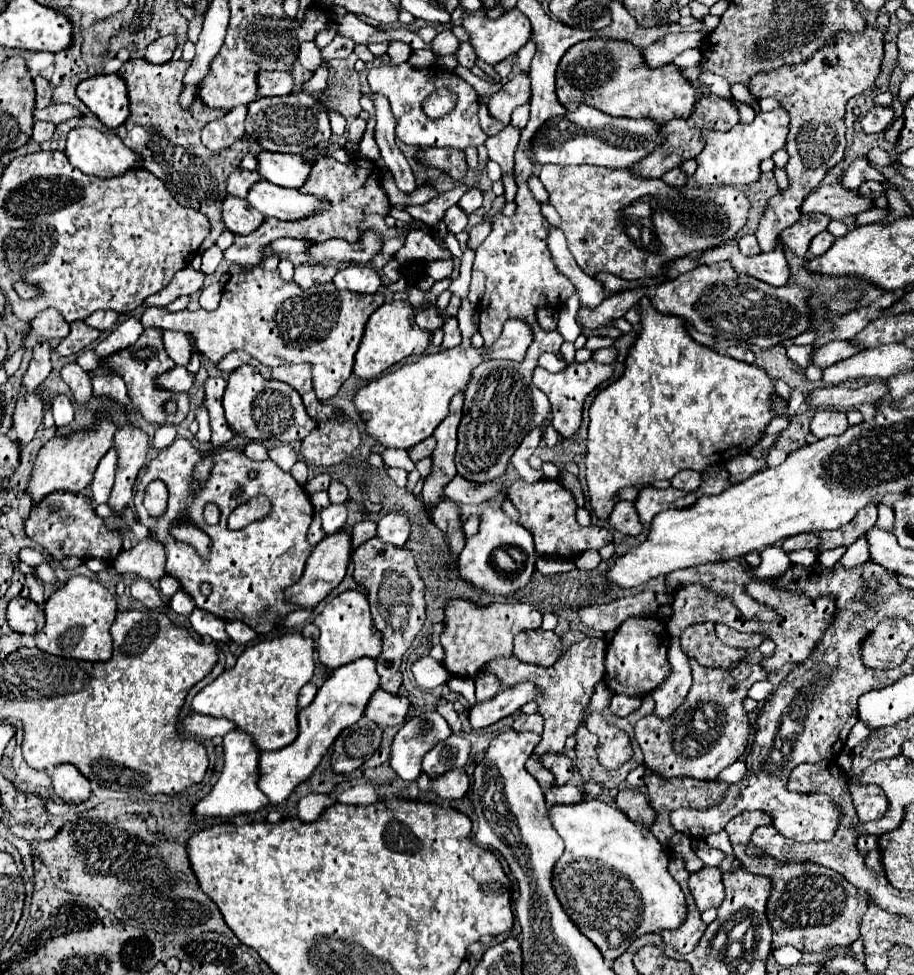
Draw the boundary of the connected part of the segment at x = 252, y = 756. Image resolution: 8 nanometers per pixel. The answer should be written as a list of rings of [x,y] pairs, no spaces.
[[[237,729],[229,731],[223,737],[223,755],[225,755],[223,757],[225,765],[223,765],[221,777],[203,799],[195,801],[195,805],[193,805],[195,817],[235,817],[241,813],[255,813],[261,807],[269,805],[269,801],[257,787],[259,751],[257,751],[257,747],[253,747],[253,741],[249,739],[249,735],[245,735],[243,731],[237,731]]]

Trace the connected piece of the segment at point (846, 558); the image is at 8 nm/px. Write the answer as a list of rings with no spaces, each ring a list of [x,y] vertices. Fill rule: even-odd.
[[[863,535],[863,537],[859,537],[853,545],[847,547],[847,553],[845,553],[839,561],[841,561],[841,565],[845,565],[845,567],[855,567],[855,565],[859,565],[859,563],[865,563],[867,559],[869,559],[869,543],[867,543],[867,539],[865,539],[865,535]]]

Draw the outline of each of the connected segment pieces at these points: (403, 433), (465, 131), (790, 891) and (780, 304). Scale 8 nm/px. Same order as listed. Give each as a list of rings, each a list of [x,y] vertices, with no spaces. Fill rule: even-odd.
[[[464,298],[456,316],[462,335],[462,341],[457,347],[429,353],[415,363],[395,367],[397,371],[393,369],[391,373],[385,373],[355,391],[353,403],[357,411],[367,419],[367,435],[373,437],[383,449],[411,449],[413,445],[431,437],[435,427],[449,415],[451,397],[467,387],[471,371],[485,359],[519,361],[525,355],[529,343],[533,341],[533,335],[525,323],[513,319],[505,323],[497,343],[493,343],[491,349],[473,349],[471,337],[478,330],[475,313],[476,308],[468,298]]]
[[[409,63],[401,65],[379,65],[369,69],[367,73],[369,85],[373,93],[379,93],[389,99],[393,117],[397,121],[395,133],[397,139],[401,139],[407,145],[417,145],[417,147],[455,147],[455,149],[465,149],[465,147],[479,147],[487,135],[483,133],[477,117],[477,107],[479,107],[479,95],[477,91],[463,81],[459,75],[433,65],[427,71],[425,69],[415,69]],[[439,87],[445,87],[449,91],[457,93],[457,105],[443,117],[431,119],[423,111],[423,101]]]
[[[745,811],[725,825],[725,831],[729,833],[729,839],[733,843],[735,859],[741,863],[741,867],[745,867],[747,871],[753,871],[757,875],[769,875],[775,881],[773,895],[769,897],[769,923],[773,927],[771,951],[777,951],[781,945],[793,945],[805,953],[831,953],[833,949],[847,949],[855,939],[859,939],[859,923],[867,911],[867,901],[869,901],[867,893],[857,889],[855,885],[851,885],[841,873],[833,871],[829,867],[817,865],[817,863],[807,863],[807,861],[805,863],[783,863],[769,855],[763,855],[763,857],[749,855],[745,849],[749,847],[751,833],[755,828],[772,823],[773,818],[763,811]]]
[[[721,261],[721,263],[713,263],[713,265],[701,265],[693,271],[687,271],[685,275],[679,275],[677,279],[669,279],[661,285],[651,285],[651,287],[641,287],[641,289],[629,289],[623,293],[615,293],[611,297],[605,299],[605,303],[601,303],[601,307],[597,311],[579,311],[577,313],[577,321],[583,323],[587,327],[587,333],[601,327],[601,325],[611,325],[611,319],[625,315],[625,311],[629,307],[635,307],[641,299],[641,295],[649,295],[653,301],[653,307],[659,313],[665,315],[679,315],[683,319],[689,321],[689,325],[701,333],[713,335],[717,339],[731,339],[731,341],[745,341],[745,343],[753,343],[757,347],[769,349],[773,345],[783,343],[785,339],[793,339],[797,335],[801,335],[803,331],[809,329],[809,307],[805,307],[805,295],[809,295],[807,291],[801,291],[799,287],[773,287],[767,285],[763,281],[757,281],[755,277],[749,275],[739,275],[733,267],[731,261]]]

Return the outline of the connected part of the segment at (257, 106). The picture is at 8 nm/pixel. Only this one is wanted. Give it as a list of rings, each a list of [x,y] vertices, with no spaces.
[[[299,91],[283,97],[261,97],[249,103],[245,133],[267,151],[303,153],[309,147],[327,143],[331,137],[331,127],[327,119],[327,109],[321,105],[321,101],[315,101],[313,95]]]

